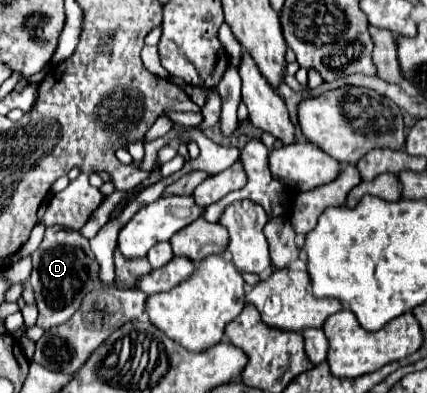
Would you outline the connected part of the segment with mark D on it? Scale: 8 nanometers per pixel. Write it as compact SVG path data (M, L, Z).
M48 227L40 249L32 255L32 287L36 293L38 305L38 323L44 329L60 325L68 321L74 311L80 307L84 295L92 291L94 283L98 281L98 261L90 249L90 241L80 231L70 231L66 227Z

